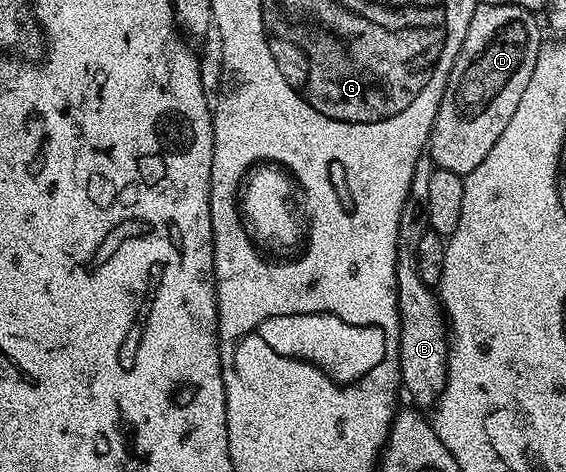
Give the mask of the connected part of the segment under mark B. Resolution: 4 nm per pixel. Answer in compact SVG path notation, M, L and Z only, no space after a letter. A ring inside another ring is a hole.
M424 153L416 161L408 197L400 213L400 229L396 237L396 297L398 298L398 316L400 317L400 373L401 386L410 394L415 408L433 408L446 387L448 357L450 356L450 333L446 313L435 292L420 277L416 269L416 253L420 249L420 240L428 230L428 180L434 172L434 158Z

